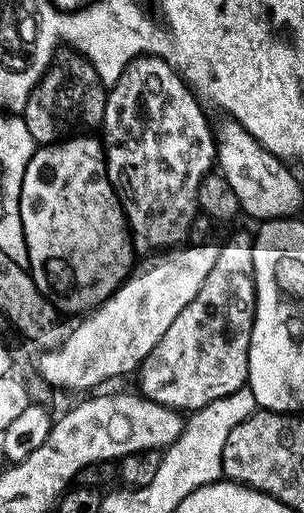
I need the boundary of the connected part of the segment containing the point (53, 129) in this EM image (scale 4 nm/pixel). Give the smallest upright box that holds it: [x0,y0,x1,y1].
[23,49,107,145]

